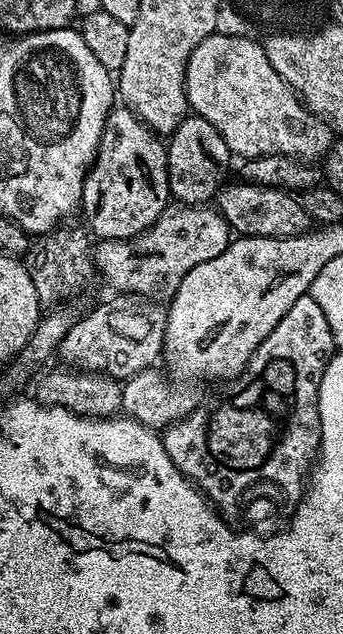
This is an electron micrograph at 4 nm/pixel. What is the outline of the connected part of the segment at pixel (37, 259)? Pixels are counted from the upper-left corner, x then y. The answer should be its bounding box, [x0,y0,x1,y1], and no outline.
[27,225,96,305]

